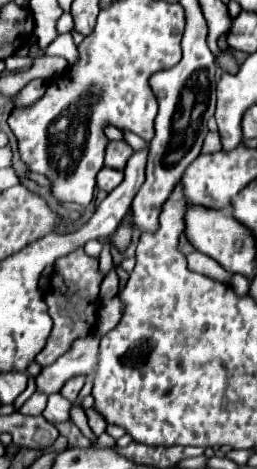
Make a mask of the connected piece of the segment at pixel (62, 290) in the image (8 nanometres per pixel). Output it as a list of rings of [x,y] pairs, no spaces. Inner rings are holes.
[[[83,248],[75,250],[75,254],[67,254],[53,264],[51,274],[51,288],[45,294],[45,304],[48,313],[53,318],[53,332],[45,344],[45,348],[37,354],[39,366],[53,364],[59,356],[63,356],[77,338],[89,334],[97,324],[97,310],[99,310],[99,286],[103,274],[99,270],[99,260],[85,254]]]

